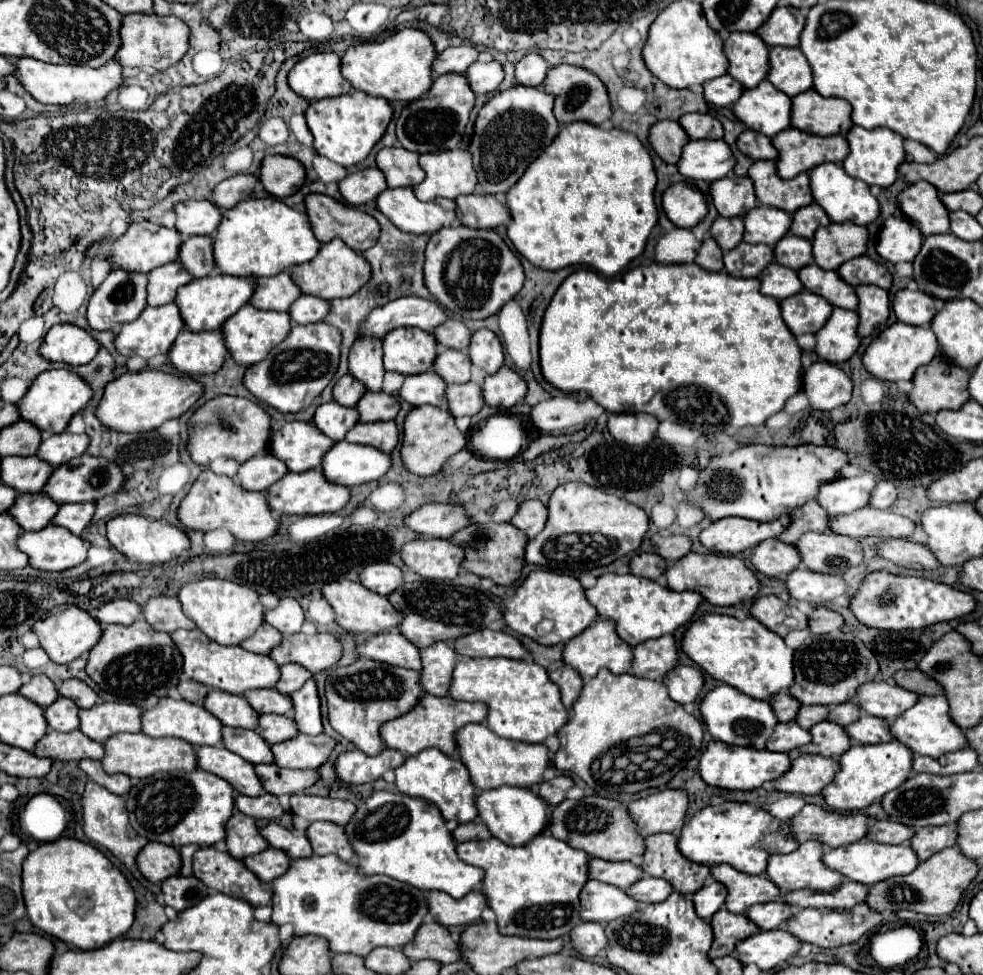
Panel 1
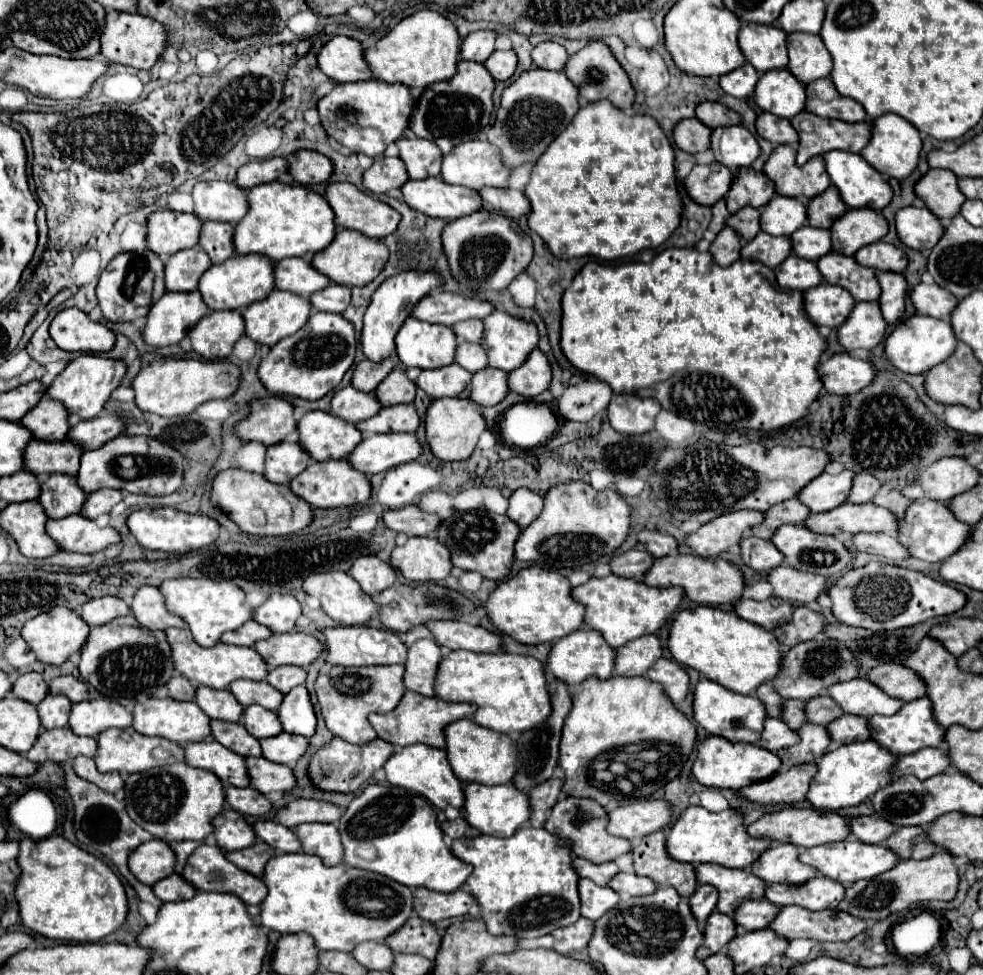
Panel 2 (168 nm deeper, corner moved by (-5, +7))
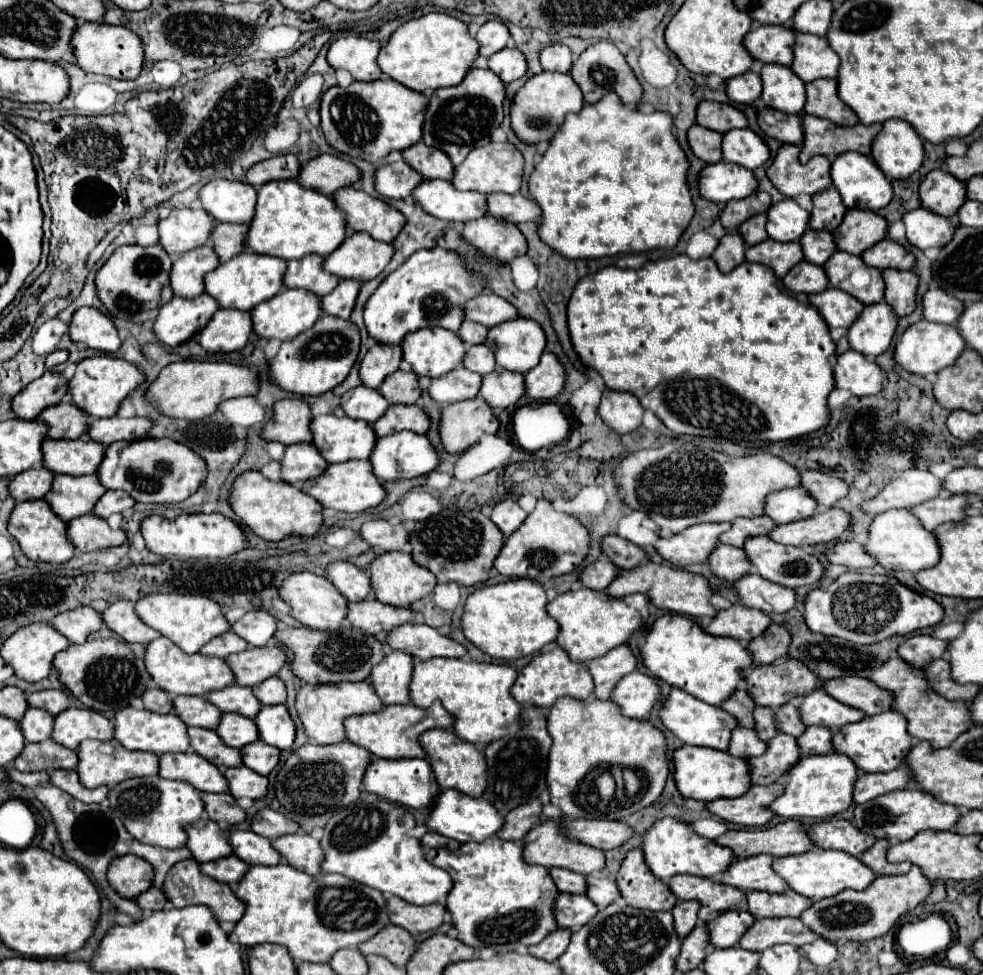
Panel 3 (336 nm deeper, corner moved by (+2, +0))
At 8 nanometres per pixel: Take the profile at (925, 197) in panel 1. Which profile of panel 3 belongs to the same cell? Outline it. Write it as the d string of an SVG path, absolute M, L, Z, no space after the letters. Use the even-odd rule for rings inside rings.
M932 170L920 184L920 200L928 210L952 218L966 200L966 184L950 172Z

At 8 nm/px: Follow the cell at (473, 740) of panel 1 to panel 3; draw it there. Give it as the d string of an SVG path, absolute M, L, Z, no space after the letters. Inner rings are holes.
M428 730L420 734L420 746L426 752L426 758L432 766L436 782L442 790L454 788L472 798L482 796L482 788L486 786L486 760L482 760L482 752L478 752L470 742L458 740L452 730Z

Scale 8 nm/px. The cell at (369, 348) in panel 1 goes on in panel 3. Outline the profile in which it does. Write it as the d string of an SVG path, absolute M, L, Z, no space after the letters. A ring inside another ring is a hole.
M446 248L420 250L420 252L414 252L414 256L410 256L410 260L402 264L402 268L396 268L390 276L386 276L386 280L376 288L376 292L366 302L364 322L366 322L368 334L382 344L400 344L406 334L426 326L440 326L440 328L458 332L460 324L464 322L464 304L470 298L482 294L482 290L486 290L486 276L482 272L468 268L464 258L456 254L454 250L446 250Z

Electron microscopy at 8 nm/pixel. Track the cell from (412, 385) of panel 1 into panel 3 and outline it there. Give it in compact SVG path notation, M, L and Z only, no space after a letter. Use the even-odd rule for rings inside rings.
M456 368L442 378L434 378L428 392L438 404L454 404L460 400L474 398L480 386L482 386L480 374L466 368Z

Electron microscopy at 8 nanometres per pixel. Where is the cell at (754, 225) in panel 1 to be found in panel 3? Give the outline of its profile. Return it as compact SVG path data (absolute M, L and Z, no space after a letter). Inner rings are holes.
M786 198L770 206L766 230L768 236L778 242L792 242L804 234L804 230L808 228L808 220L810 214L804 208L800 208L794 200Z

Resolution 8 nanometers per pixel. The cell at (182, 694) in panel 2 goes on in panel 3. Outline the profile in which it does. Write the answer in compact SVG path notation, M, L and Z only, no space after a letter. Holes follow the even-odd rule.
M150 688L142 694L142 702L144 708L150 712L158 712L158 714L168 714L172 712L172 704L170 704L170 696L166 692L162 692L160 688Z

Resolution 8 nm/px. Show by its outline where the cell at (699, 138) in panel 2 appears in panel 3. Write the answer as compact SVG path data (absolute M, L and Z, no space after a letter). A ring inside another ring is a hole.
M694 124L688 130L688 142L692 152L708 164L722 160L722 134Z

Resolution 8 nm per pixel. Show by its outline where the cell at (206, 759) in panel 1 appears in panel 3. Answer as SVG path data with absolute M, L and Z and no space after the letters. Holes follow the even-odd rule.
M196 752L162 754L158 776L166 780L188 782L200 792L228 792L222 772L208 760L202 760Z

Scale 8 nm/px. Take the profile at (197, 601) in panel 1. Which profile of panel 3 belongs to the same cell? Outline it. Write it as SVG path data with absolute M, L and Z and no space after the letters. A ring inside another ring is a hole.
M150 594L136 602L136 614L144 624L158 630L162 636L172 640L186 654L196 654L212 636L230 630L230 624L220 612L220 604L206 596L194 594Z

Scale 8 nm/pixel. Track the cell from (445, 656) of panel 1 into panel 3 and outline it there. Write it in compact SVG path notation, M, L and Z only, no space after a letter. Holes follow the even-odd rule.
M390 652L382 664L372 668L368 682L384 706L408 704L408 682L412 668L412 658L404 652Z

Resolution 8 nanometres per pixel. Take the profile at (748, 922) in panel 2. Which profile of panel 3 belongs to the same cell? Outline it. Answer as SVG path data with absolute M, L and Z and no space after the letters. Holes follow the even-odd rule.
M744 910L724 912L718 918L714 918L714 922L710 920L706 924L708 944L712 948L730 948L742 938L742 934L746 932L746 928L750 928L752 922L754 922L754 916L750 916Z

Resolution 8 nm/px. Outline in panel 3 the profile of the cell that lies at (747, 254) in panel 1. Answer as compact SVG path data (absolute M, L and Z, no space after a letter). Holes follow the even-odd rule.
M768 238L756 246L746 248L746 262L766 264L778 278L786 276L786 272L794 268L802 258L804 254L800 242L776 242Z

